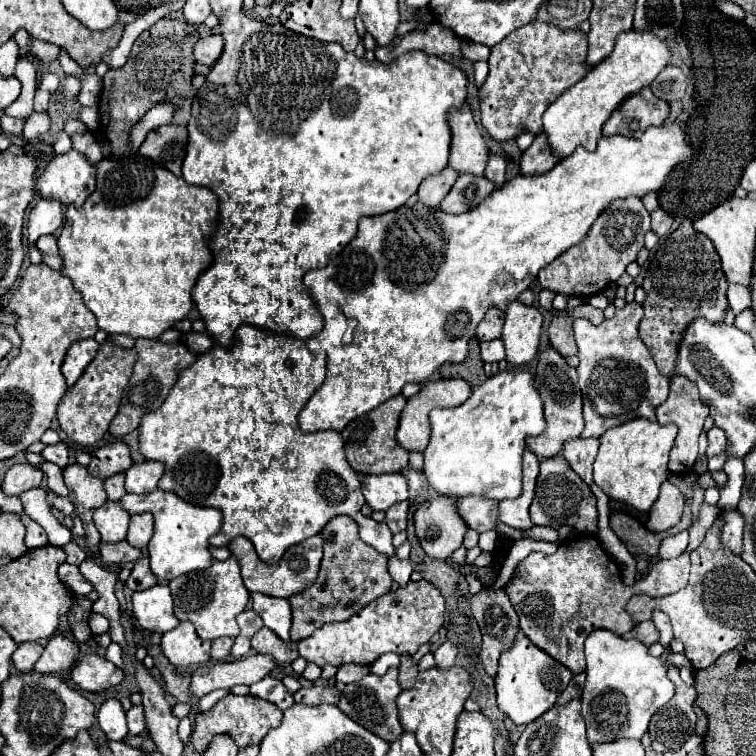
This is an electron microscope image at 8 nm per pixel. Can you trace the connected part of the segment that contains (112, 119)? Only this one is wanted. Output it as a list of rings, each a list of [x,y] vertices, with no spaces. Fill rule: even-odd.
[[[159,20],[149,30],[145,30],[133,44],[129,60],[123,68],[113,68],[103,76],[103,94],[99,100],[101,114],[101,130],[111,144],[113,156],[129,156],[131,154],[131,130],[133,126],[157,104],[173,104],[175,114],[171,124],[185,126],[189,122],[191,100],[195,90],[191,86],[193,76],[193,46],[197,42],[195,26],[177,20]]]

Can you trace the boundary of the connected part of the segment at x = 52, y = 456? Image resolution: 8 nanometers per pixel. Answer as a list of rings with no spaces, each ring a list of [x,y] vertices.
[[[57,442],[57,444],[53,444],[53,446],[47,446],[47,448],[41,452],[41,456],[43,456],[47,462],[53,462],[53,464],[57,464],[57,466],[61,466],[61,468],[65,468],[65,466],[67,466],[67,460],[69,460],[67,446],[65,446],[63,442]]]

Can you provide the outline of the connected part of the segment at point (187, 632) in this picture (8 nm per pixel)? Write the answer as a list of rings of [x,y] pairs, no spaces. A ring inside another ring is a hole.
[[[181,622],[177,628],[163,634],[161,650],[173,666],[189,668],[209,660],[211,642],[201,640],[191,622]]]

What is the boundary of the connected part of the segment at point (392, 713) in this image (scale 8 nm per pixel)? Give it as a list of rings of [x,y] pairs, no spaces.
[[[389,668],[385,676],[367,674],[363,680],[347,684],[345,690],[341,692],[341,700],[337,706],[349,718],[353,718],[353,722],[365,726],[367,730],[371,730],[373,734],[377,734],[379,738],[383,738],[387,742],[395,742],[395,738],[399,738],[403,734],[403,728],[397,718],[397,704],[395,704],[399,692],[401,692],[401,688],[397,684],[397,668]]]

